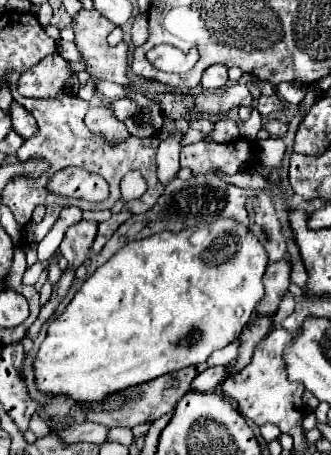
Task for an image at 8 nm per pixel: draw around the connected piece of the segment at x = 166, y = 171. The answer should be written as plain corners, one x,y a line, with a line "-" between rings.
168,136
158,147
156,156
157,176
162,184
168,182
170,178
174,178
178,168
180,168
180,140
182,140
182,136

